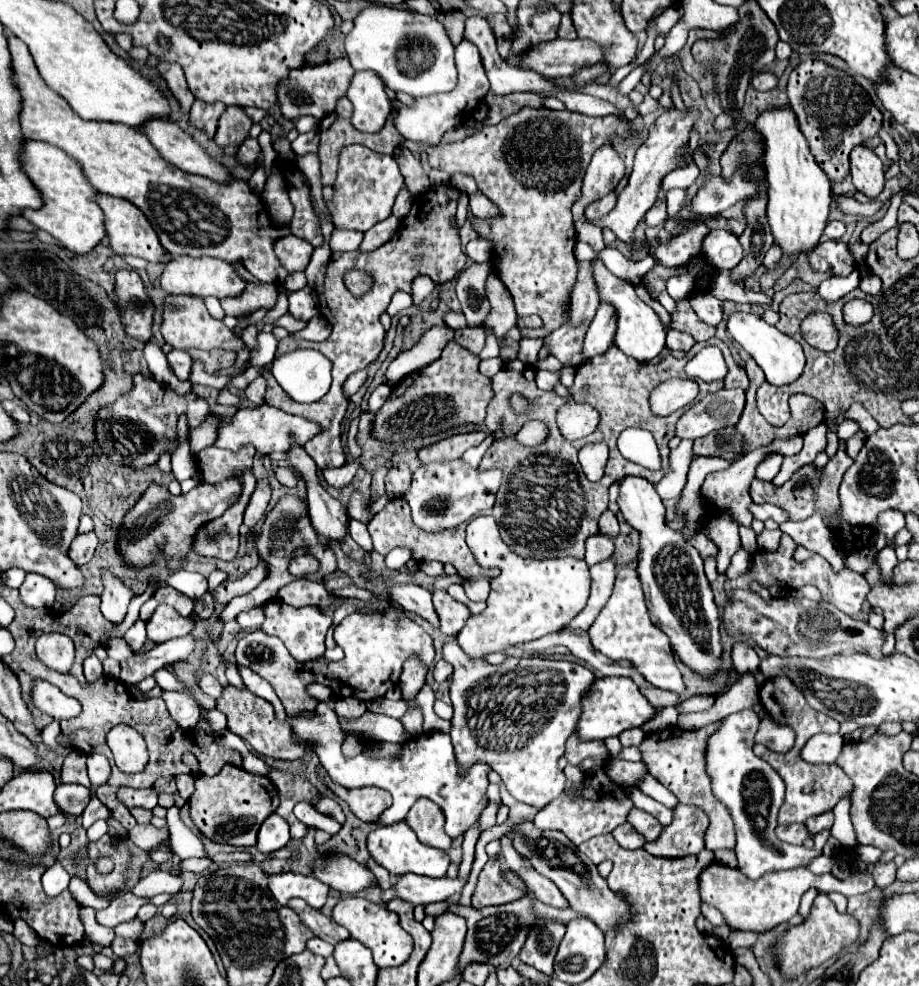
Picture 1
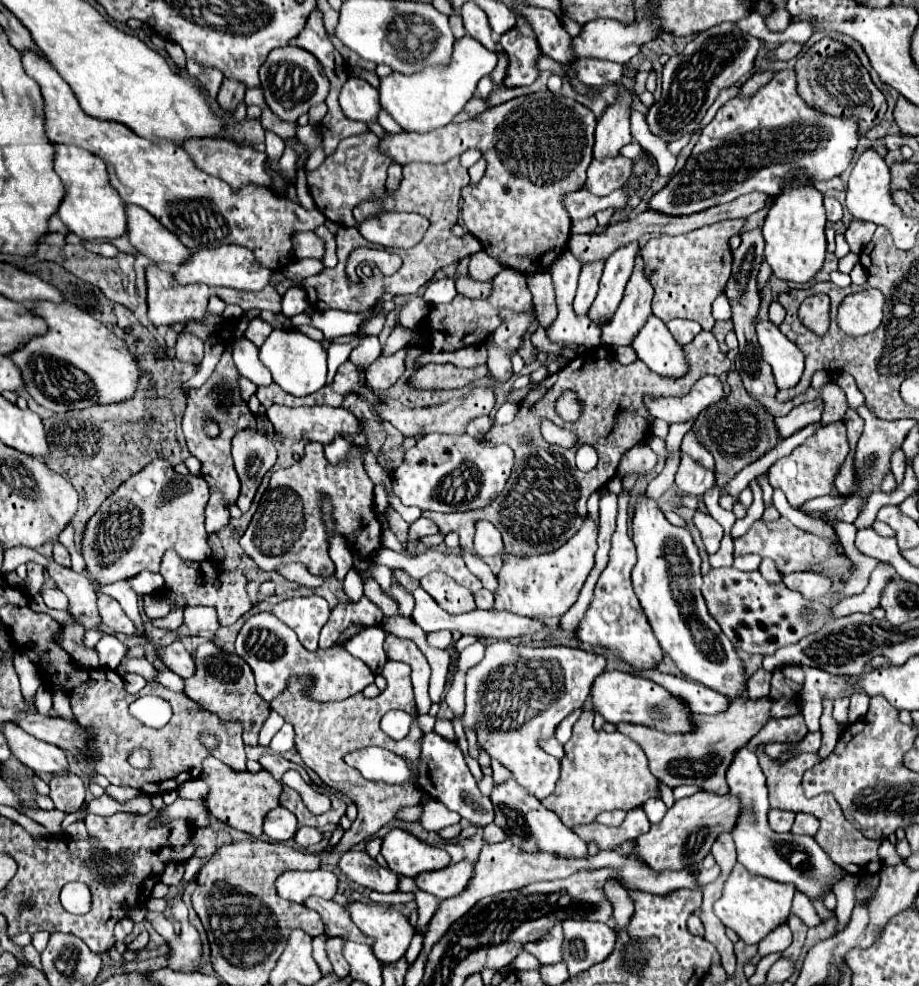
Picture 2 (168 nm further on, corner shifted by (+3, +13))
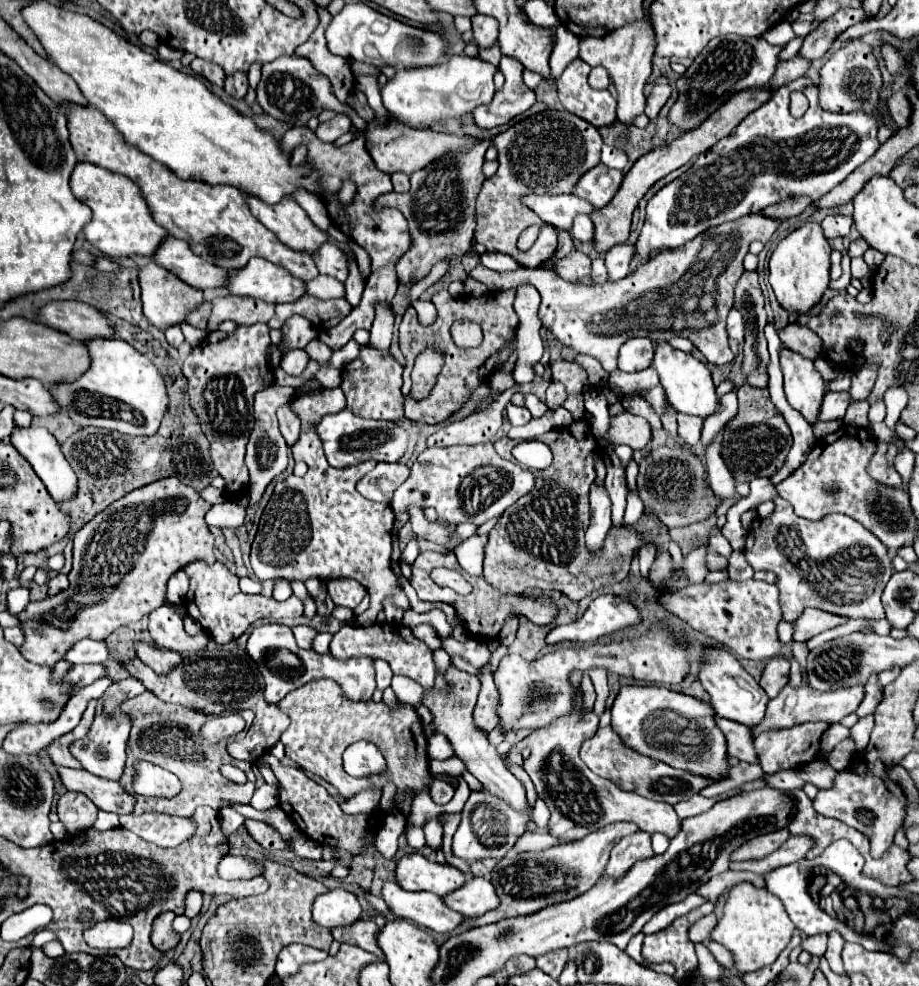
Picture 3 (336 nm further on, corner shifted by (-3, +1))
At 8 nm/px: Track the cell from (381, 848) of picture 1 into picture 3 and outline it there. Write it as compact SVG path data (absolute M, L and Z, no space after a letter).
M414 853L400 859L400 887L406 891L430 891L440 897L460 889L466 875L452 865L440 865Z

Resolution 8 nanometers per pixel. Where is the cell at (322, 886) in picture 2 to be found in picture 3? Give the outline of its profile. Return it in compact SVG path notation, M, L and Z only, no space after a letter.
M332 889L314 903L314 919L318 925L332 929L332 927L346 927L356 923L362 917L362 907L358 899L344 889Z

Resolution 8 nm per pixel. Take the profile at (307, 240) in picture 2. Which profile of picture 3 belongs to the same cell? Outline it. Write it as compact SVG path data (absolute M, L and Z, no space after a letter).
M334 241L324 243L316 251L314 263L316 263L316 267L318 267L318 271L322 275L332 275L332 277L336 277L342 283L348 277L348 255Z

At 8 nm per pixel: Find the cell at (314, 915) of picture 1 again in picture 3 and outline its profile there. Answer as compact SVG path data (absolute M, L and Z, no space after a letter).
M360 919L360 923L354 923L352 927L334 927L332 935L338 943L350 943L350 945L360 945L364 951L378 955L380 959L384 959L382 949L376 943L376 935L378 935L378 925L374 921L368 919Z

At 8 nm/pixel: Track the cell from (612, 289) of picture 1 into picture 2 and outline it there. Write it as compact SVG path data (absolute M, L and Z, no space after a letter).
M650 315L638 335L632 339L632 349L656 373L680 377L688 371L682 347L670 335L666 323Z

